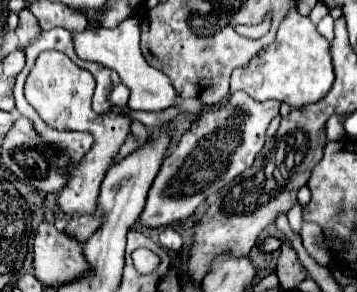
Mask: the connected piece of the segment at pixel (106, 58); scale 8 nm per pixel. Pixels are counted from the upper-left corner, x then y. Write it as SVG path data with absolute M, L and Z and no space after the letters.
M131 16L123 20L117 28L87 28L85 32L73 32L73 46L81 60L99 62L111 70L115 70L121 82L131 90L127 106L133 110L161 110L177 104L177 92L171 86L169 78L147 64L139 50L139 18Z

